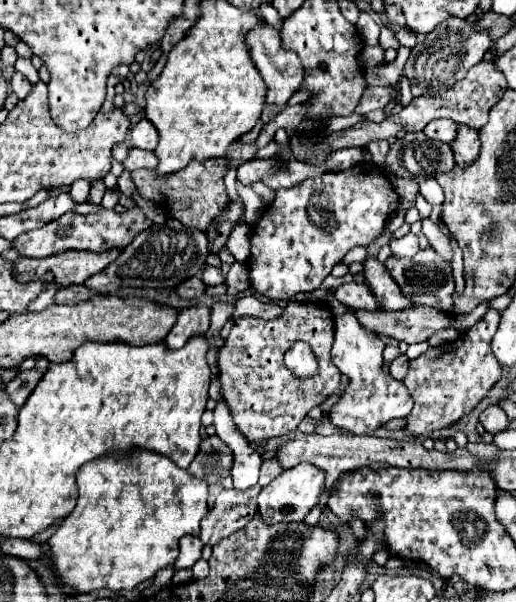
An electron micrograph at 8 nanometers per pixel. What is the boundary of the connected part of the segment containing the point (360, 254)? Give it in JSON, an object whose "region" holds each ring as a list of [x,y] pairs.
{"region":[[[356,245],[344,259],[342,259],[342,263],[346,263],[346,265],[350,265],[350,263],[354,263],[354,261],[358,261],[358,263],[362,263],[366,259],[366,247],[362,247],[362,245]]]}

